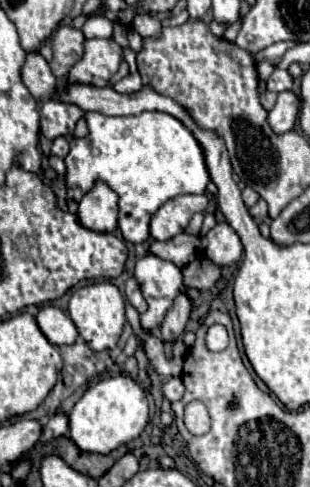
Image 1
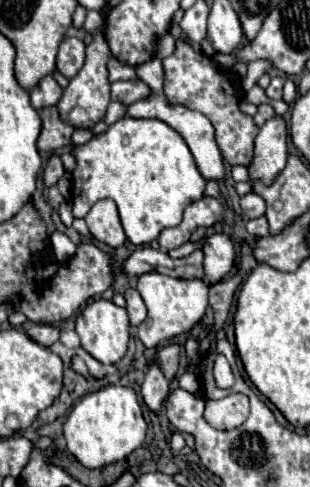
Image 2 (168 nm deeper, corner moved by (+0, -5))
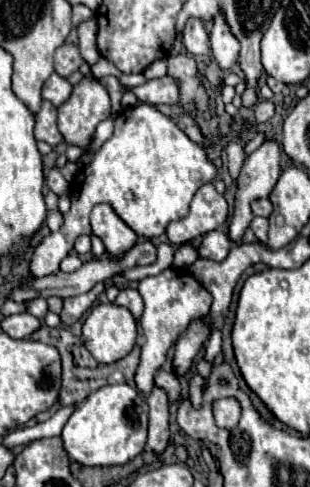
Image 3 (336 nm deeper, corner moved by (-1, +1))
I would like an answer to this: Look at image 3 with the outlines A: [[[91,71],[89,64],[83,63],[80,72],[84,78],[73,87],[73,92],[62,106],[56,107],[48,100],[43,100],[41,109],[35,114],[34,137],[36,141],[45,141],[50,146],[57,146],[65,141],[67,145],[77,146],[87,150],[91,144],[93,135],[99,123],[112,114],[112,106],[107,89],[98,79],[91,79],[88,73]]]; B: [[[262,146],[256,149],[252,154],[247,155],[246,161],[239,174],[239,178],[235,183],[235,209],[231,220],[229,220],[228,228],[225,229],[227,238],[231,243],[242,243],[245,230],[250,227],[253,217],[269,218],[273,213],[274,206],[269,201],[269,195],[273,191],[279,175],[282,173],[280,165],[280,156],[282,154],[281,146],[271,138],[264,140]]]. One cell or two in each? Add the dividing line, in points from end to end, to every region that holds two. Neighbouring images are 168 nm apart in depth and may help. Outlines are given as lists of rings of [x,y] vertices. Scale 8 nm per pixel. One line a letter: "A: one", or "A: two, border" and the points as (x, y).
A: two, border (58, 107), (57, 128), (63, 140)
B: two, border (268, 199), (266, 197), (256, 199), (250, 205), (251, 213), (254, 216)

